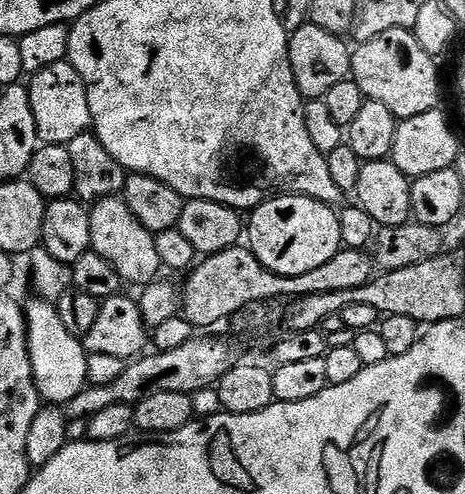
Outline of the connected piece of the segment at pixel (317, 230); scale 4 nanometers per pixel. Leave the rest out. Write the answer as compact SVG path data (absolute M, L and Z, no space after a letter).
M274 196L251 209L250 216L252 221L246 224L250 250L264 268L279 276L306 274L306 270L323 266L342 250L337 209L321 200L309 196Z

